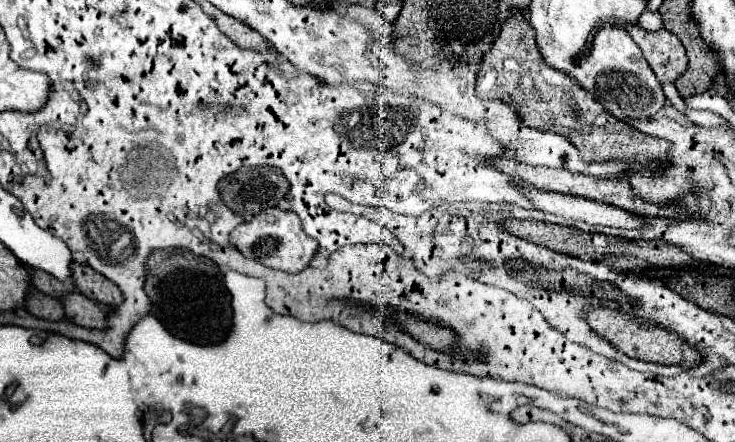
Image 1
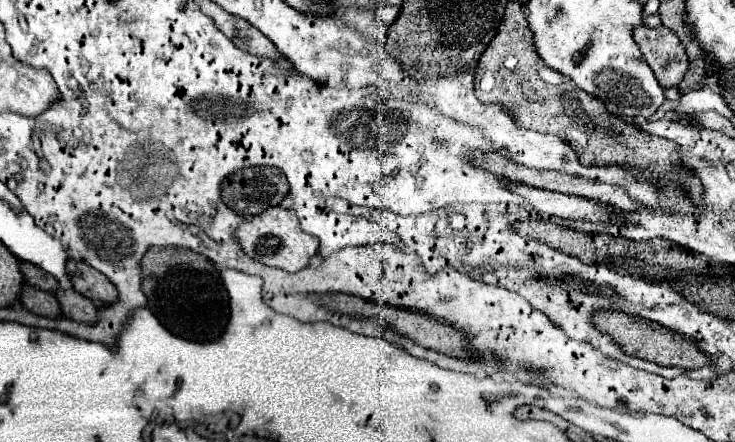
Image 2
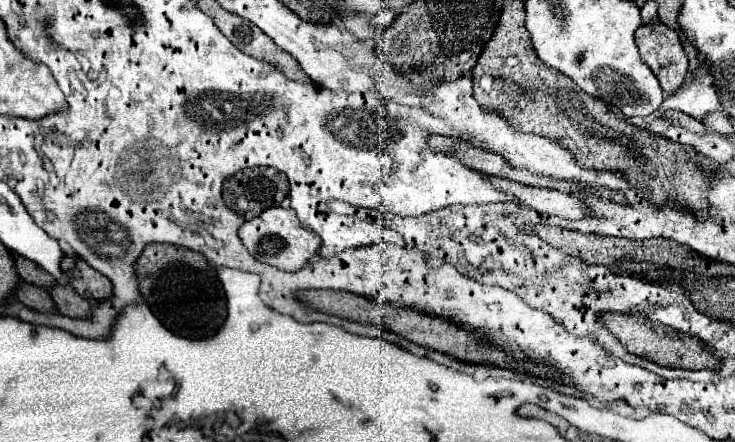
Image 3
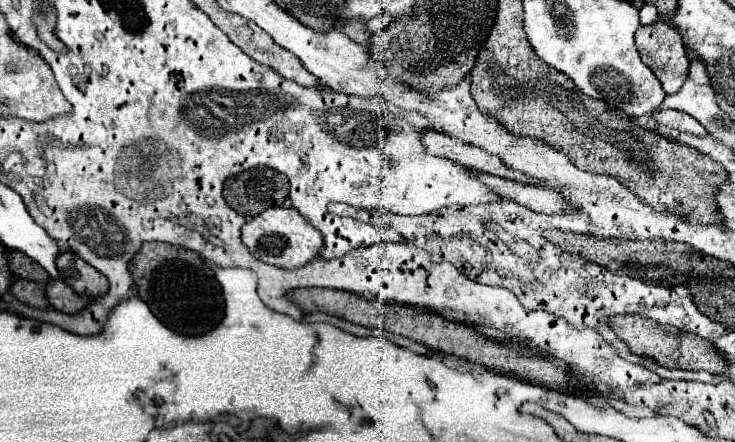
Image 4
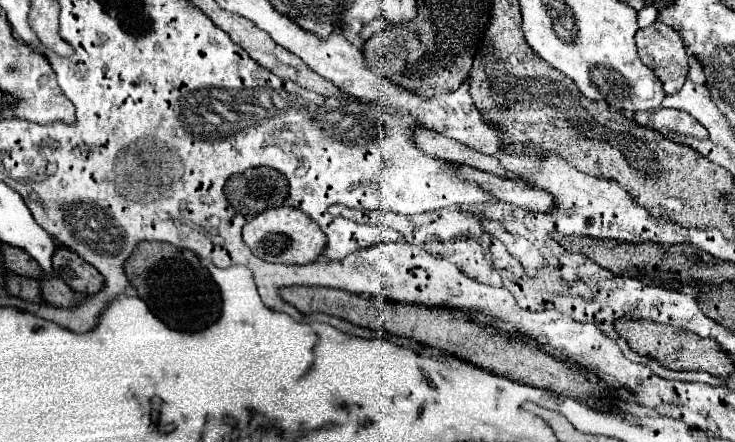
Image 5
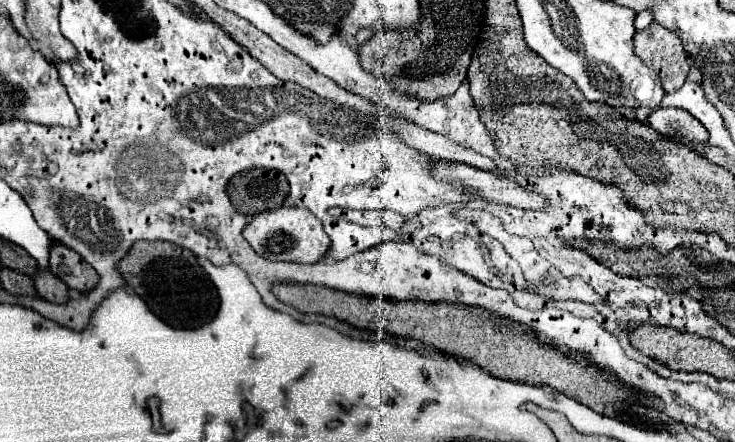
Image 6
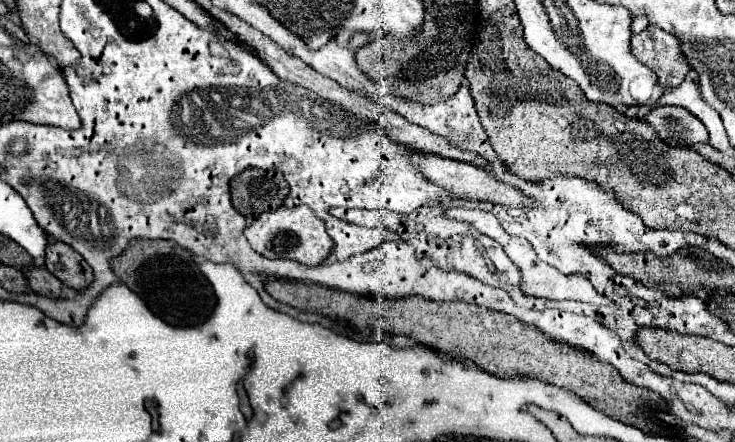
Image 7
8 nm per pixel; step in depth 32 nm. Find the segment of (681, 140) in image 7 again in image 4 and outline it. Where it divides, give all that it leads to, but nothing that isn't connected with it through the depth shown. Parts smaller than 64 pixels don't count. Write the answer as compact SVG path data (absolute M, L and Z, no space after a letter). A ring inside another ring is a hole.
M658 110L652 114L652 120L662 128L674 128L680 132L688 132L694 136L706 136L706 128L694 120L690 114L678 112L678 110Z

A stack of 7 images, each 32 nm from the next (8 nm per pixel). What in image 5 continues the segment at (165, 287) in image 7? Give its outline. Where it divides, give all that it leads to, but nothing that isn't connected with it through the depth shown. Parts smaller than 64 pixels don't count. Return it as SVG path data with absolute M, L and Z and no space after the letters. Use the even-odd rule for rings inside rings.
M140 242L124 264L136 294L174 330L202 330L220 316L220 294L198 256L168 242Z

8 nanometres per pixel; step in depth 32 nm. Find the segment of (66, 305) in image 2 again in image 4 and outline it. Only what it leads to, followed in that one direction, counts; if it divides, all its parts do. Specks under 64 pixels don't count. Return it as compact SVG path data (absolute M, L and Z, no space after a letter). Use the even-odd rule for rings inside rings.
M50 280L50 284L46 284L46 298L56 310L62 312L78 312L88 304L62 280Z

